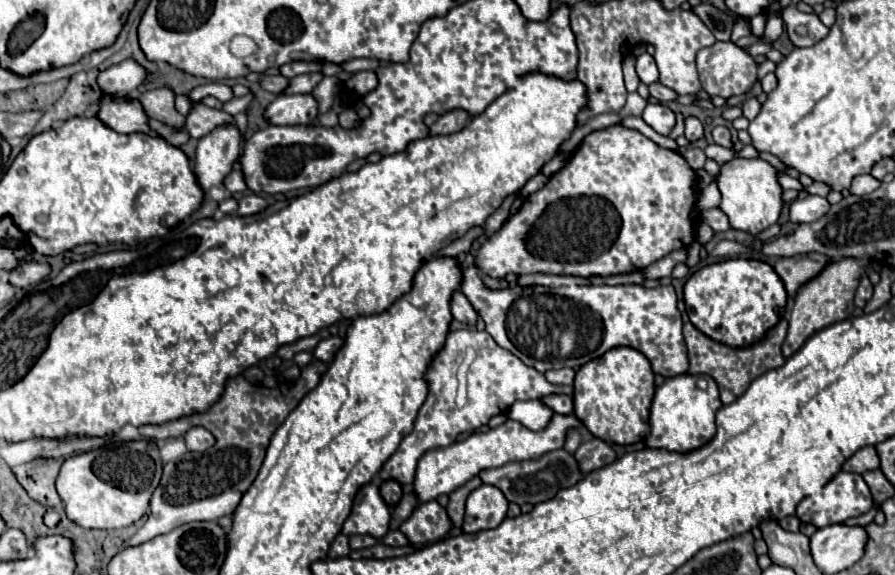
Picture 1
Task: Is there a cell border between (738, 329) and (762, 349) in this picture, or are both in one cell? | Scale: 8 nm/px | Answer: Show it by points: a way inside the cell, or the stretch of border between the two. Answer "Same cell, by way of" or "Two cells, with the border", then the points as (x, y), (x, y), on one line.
Two cells, with the border (699, 330), (704, 332), (709, 338), (721, 342), (721, 344), (728, 344), (738, 348), (754, 344), (754, 341), (760, 340), (784, 316)

